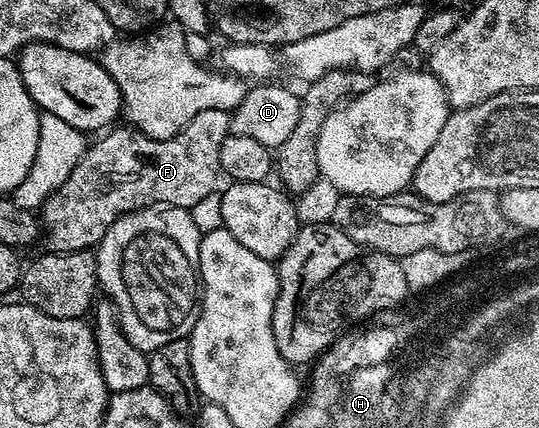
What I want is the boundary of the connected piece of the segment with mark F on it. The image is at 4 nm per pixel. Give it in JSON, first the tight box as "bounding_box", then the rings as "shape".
{"bounding_box":[41,110,232,254],"shape":[[[206,110],[197,115],[185,129],[172,138],[150,138],[148,134],[134,128],[115,130],[111,128],[102,135],[95,147],[84,153],[83,159],[75,165],[69,180],[60,190],[54,190],[51,197],[41,207],[41,226],[45,231],[45,242],[52,251],[64,254],[70,250],[91,250],[109,232],[118,218],[145,210],[149,206],[196,206],[215,189],[215,181],[221,178],[219,161],[221,144],[231,133],[232,115],[226,110]]]}

